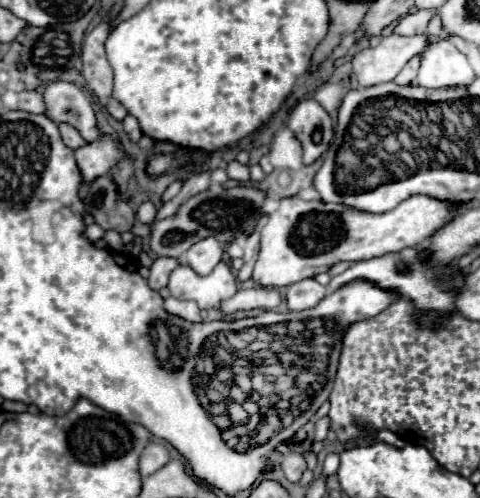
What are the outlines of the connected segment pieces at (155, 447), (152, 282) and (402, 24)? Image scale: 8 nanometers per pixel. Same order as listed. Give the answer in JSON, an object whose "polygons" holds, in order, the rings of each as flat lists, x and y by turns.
{"polygons":[[[149,443,149,445,145,447,145,451,143,451,143,455,141,455,141,461,139,461,139,465,141,465,141,475,147,477,147,475,155,473,155,471,161,469,163,465,167,465,169,459,171,459,171,455,169,455,167,447,163,447,163,445,159,445,159,443]],[[163,257,155,259,153,265,149,267,149,271,151,271,151,273,149,273,149,279,147,279,149,287,155,289,155,291,167,287,167,279,169,279,171,271,173,271,177,265,179,265,177,259,163,259]],[[419,9,417,13,403,17,403,19,395,25,393,33,395,33,395,35,419,35,419,33,425,33,425,27,427,27,429,19,431,19,435,13,437,13,437,11,433,11,433,9]]]}

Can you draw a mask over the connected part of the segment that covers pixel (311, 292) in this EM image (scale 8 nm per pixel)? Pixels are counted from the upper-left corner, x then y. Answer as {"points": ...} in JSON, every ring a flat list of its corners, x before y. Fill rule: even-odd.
{"points":[[303,279,289,285,285,299,291,311,305,311,315,307,327,293,329,293,327,287,319,285,315,279]]}

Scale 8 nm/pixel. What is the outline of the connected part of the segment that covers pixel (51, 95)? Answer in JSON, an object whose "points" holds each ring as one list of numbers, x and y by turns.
{"points":[[53,81,45,87,43,95,47,103,47,117,51,117,55,123,71,123,75,129,79,129,85,141,97,139,99,127,95,113,91,109,89,99,75,83]]}

